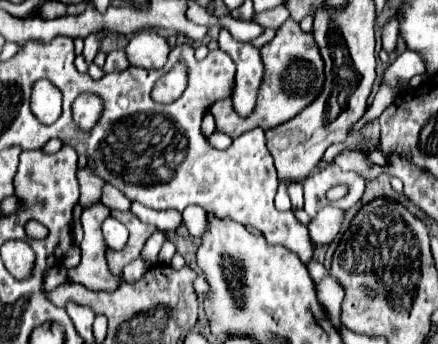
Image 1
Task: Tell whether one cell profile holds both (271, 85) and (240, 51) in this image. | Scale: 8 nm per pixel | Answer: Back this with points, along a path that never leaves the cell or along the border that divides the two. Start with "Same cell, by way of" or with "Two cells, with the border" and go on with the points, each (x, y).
Two cells, with the border (231, 97), (234, 110), (238, 116), (248, 118), (248, 116), (254, 113), (258, 103), (260, 86), (264, 79), (264, 63), (262, 62), (259, 49)

